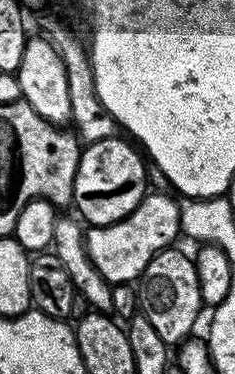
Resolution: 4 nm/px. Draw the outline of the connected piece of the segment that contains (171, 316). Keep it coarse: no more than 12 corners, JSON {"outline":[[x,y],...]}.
{"outline":[[160,251],[138,281],[139,311],[169,346],[202,309],[195,259]]}

